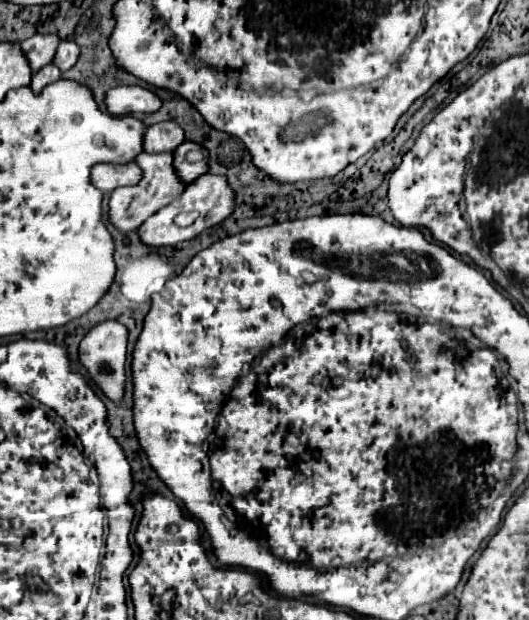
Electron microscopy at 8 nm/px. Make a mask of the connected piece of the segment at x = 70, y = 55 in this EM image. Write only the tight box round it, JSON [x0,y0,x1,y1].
[53,41,79,71]

